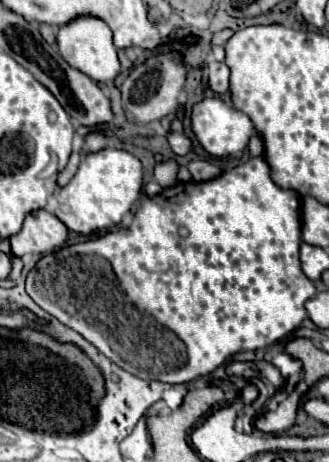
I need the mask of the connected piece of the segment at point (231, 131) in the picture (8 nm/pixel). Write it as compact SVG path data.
M211 97L211 99L203 99L203 101L193 105L191 131L195 133L199 145L209 155L213 155L213 157L231 157L231 155L235 155L235 153L239 153L247 147L249 137L253 133L253 123L243 111L239 111L235 107L229 107L219 97Z

